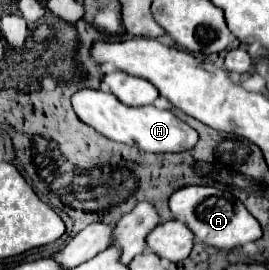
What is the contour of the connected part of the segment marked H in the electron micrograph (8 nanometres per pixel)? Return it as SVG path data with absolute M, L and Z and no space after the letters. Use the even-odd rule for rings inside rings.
M82 88L78 90L72 98L72 108L76 116L92 126L96 132L104 134L110 140L122 142L122 144L136 144L144 152L182 152L190 150L192 144L198 142L196 130L192 130L186 122L176 118L170 110L161 108L150 108L150 106L126 106L122 104L114 94L102 92L102 90L92 90L92 88Z

